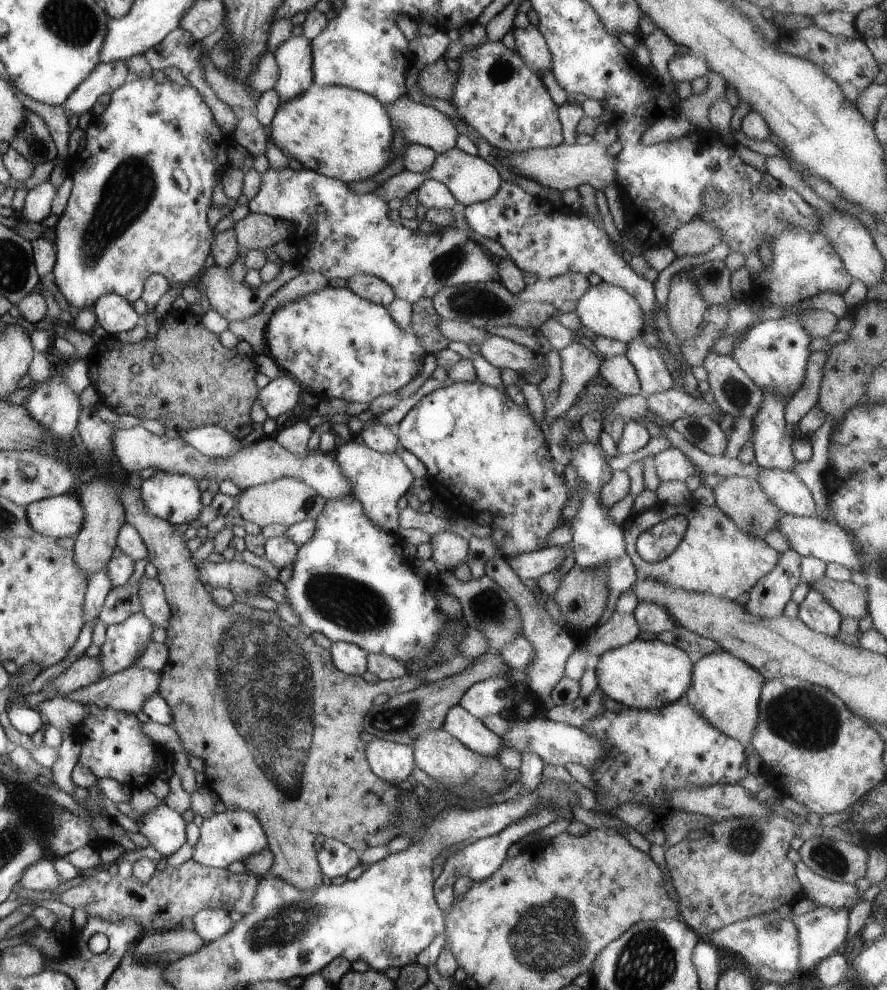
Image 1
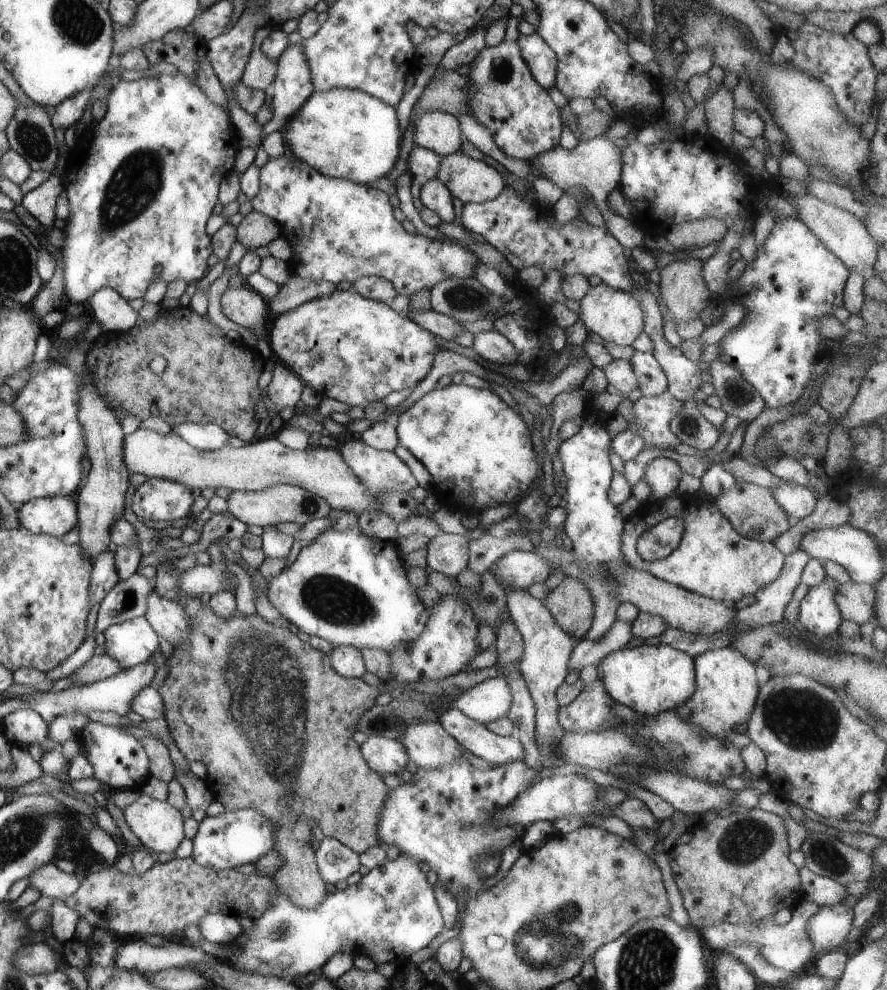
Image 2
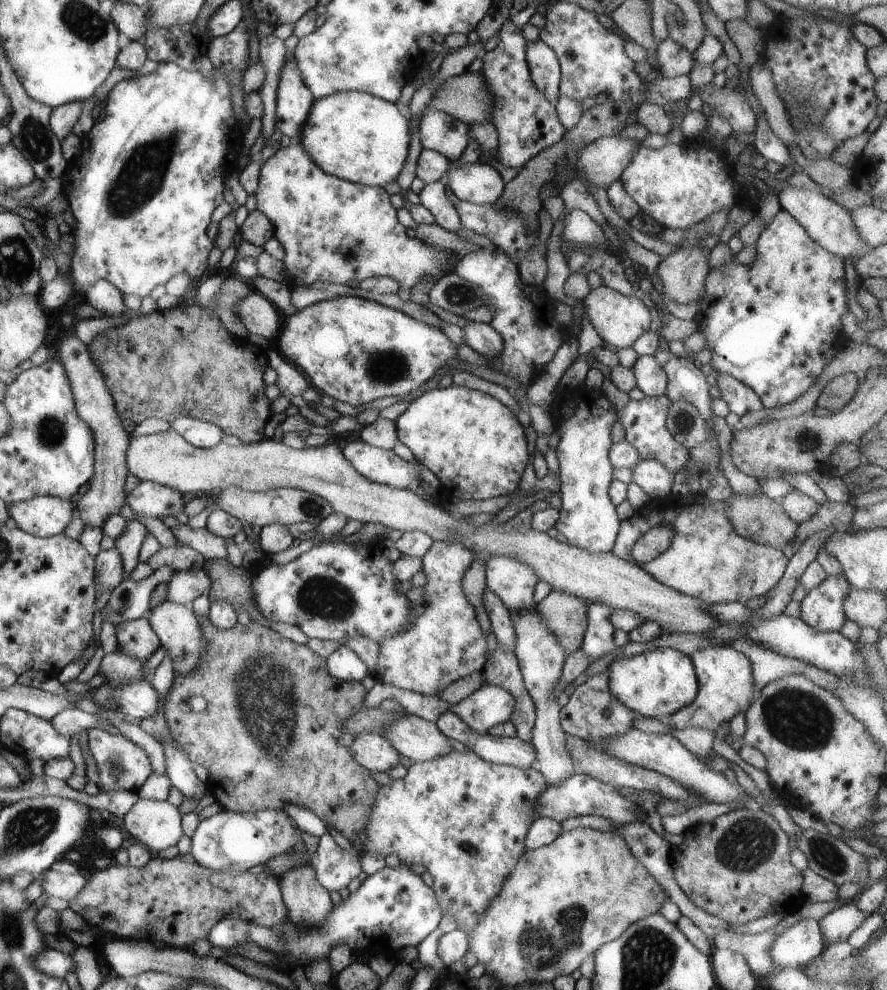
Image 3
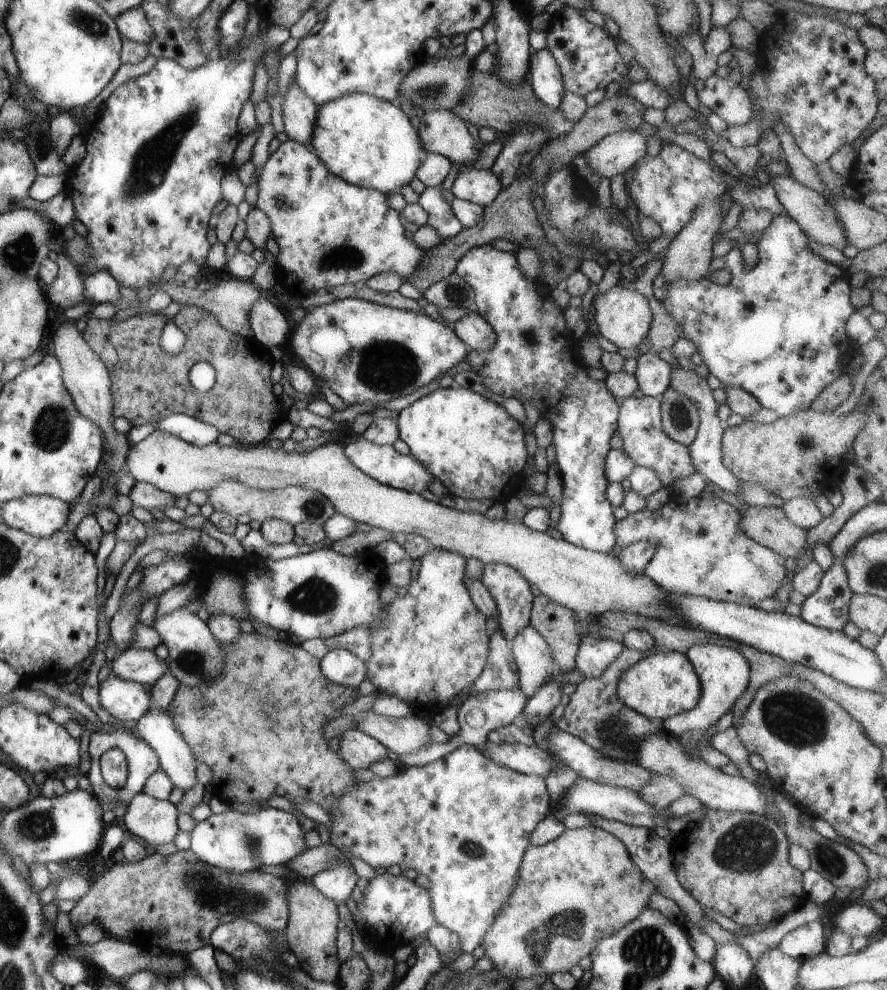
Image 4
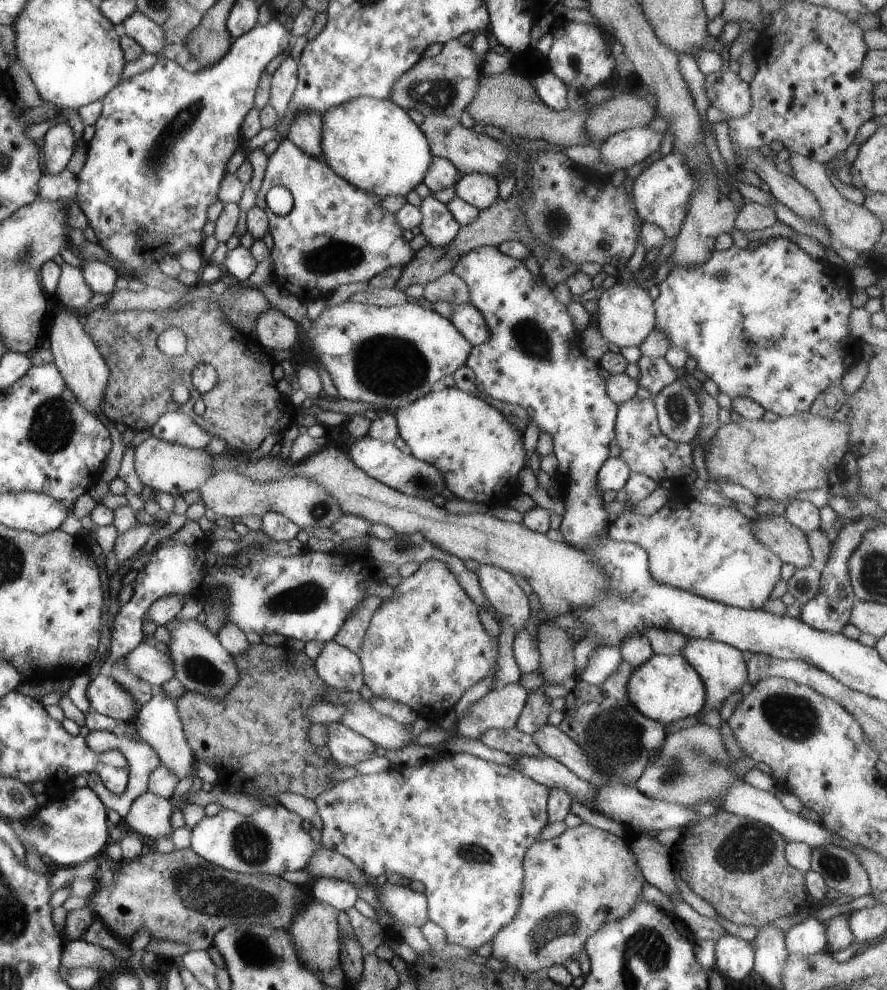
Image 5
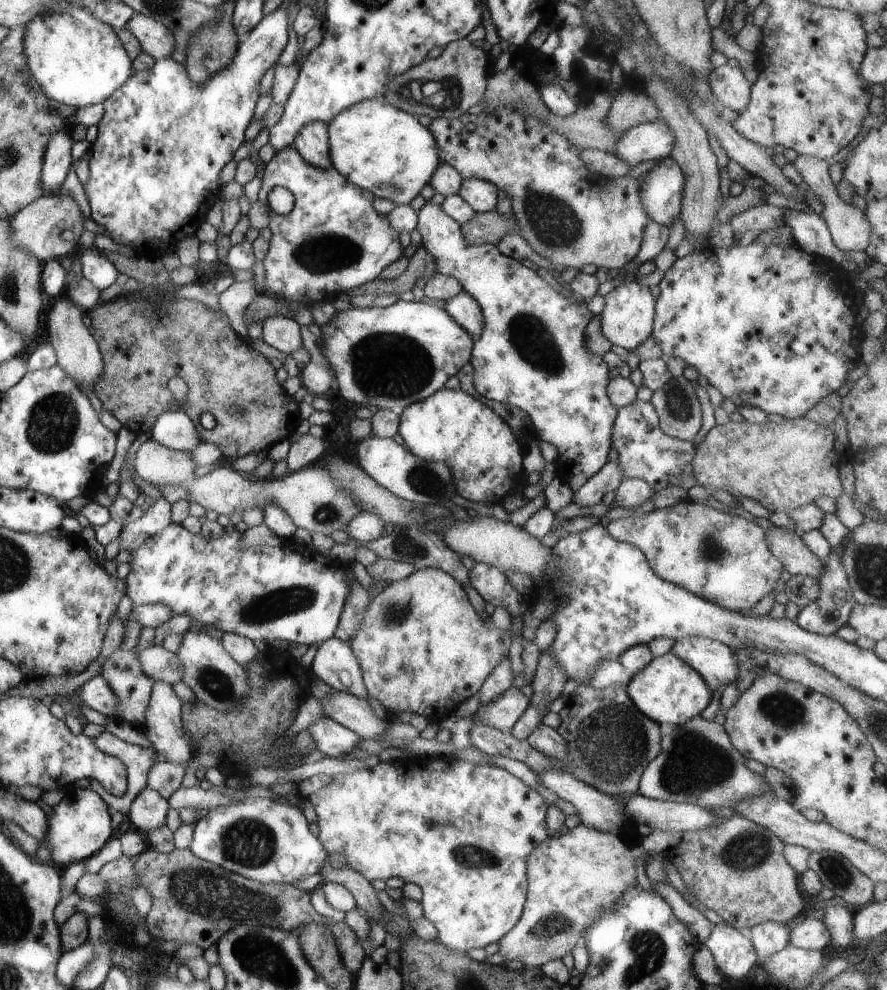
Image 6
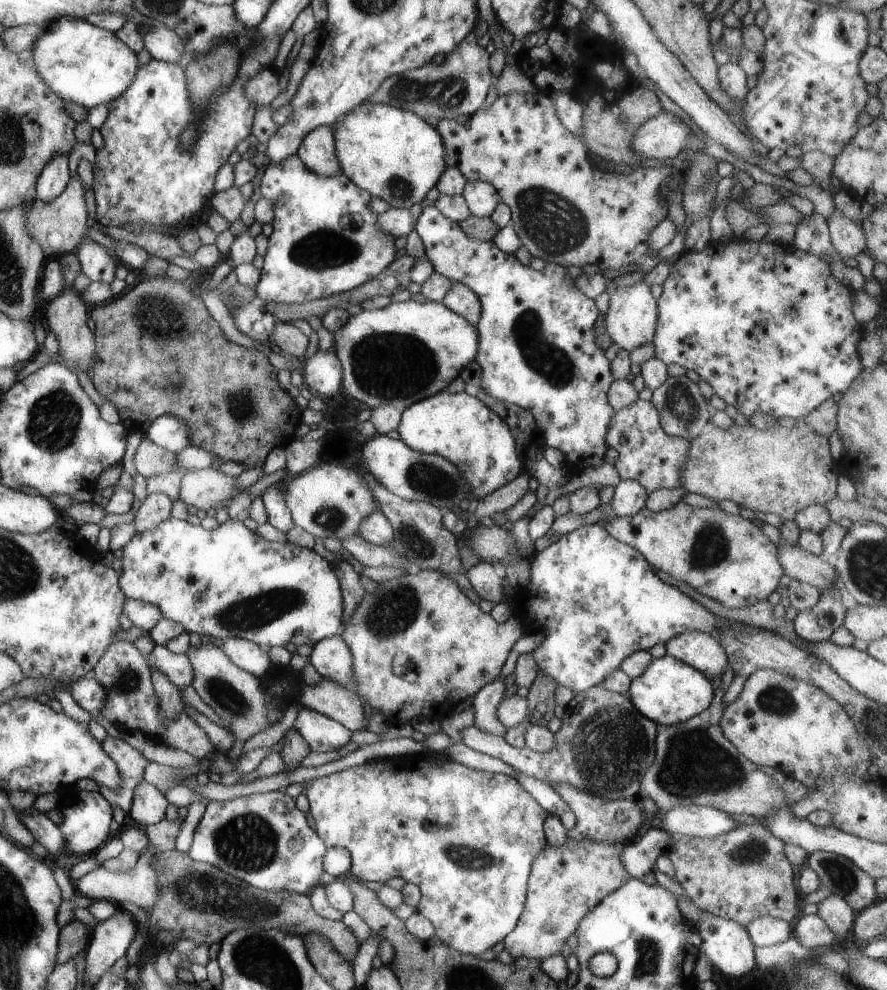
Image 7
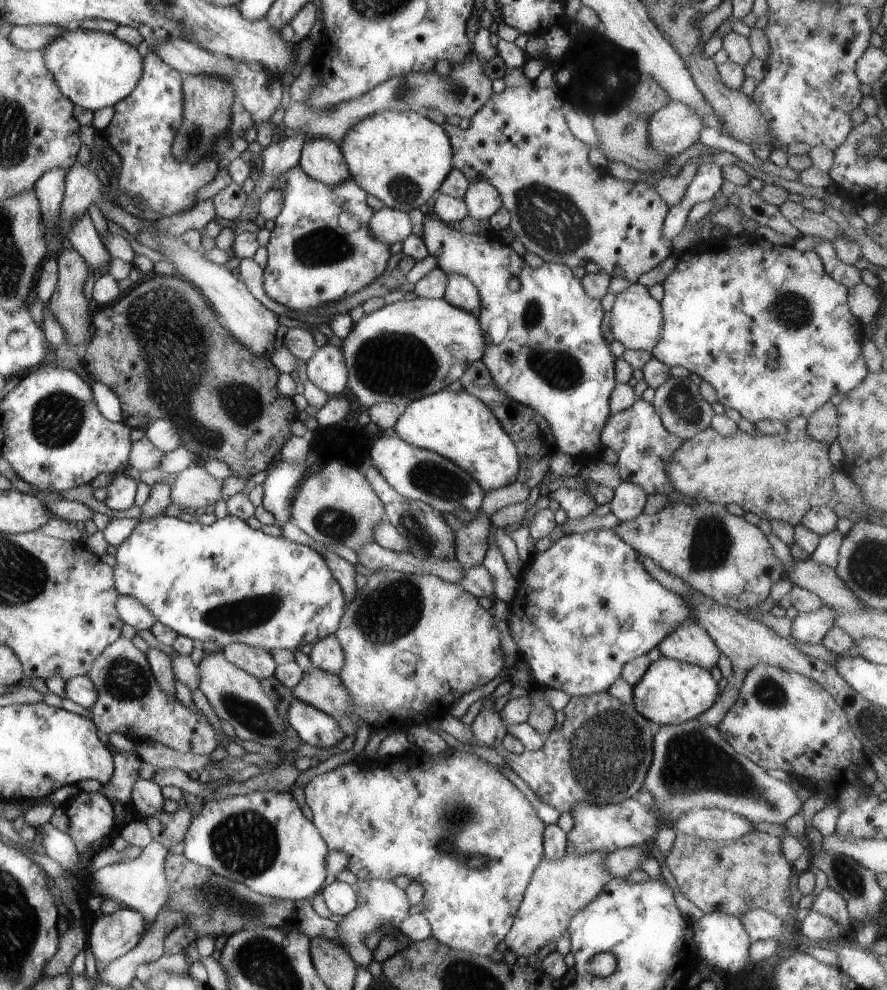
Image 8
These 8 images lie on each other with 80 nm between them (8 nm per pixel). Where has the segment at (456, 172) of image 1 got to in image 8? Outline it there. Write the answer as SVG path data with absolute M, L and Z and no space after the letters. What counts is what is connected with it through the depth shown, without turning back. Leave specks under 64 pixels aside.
M486 181L469 184L463 199L470 216L477 221L487 221L503 206L500 193Z

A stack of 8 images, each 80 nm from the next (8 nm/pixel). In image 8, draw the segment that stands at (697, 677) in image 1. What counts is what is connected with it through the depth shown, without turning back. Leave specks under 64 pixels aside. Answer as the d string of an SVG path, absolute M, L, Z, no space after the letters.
M694 620L680 625L657 647L666 658L684 661L707 671L717 666L721 653L706 629Z

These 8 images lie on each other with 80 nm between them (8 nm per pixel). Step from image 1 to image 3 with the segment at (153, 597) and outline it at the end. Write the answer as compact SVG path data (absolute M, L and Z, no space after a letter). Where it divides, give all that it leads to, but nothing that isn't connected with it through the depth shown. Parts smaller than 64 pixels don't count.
M162 601L149 610L146 618L152 630L158 635L162 648L168 650L174 672L185 675L193 673L204 652L203 632L193 609L180 603Z

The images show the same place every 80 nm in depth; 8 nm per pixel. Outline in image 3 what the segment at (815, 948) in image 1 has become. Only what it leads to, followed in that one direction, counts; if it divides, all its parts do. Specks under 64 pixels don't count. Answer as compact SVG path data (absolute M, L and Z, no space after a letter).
M852 902L831 910L818 921L818 924L825 937L826 944L831 945L846 941L866 918L868 916Z

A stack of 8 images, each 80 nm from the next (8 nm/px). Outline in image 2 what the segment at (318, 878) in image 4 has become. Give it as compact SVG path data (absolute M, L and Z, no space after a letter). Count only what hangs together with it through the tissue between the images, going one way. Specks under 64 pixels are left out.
M324 837L320 847L315 851L315 861L324 882L335 884L359 870L361 864L359 854L351 848L346 848L333 837Z

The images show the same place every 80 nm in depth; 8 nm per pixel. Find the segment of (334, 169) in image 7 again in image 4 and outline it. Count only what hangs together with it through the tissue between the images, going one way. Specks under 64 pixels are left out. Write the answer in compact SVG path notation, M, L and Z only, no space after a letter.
M295 80L291 82L284 95L282 116L283 131L288 138L310 147L311 136L316 126L316 118L318 118L318 106L303 93Z

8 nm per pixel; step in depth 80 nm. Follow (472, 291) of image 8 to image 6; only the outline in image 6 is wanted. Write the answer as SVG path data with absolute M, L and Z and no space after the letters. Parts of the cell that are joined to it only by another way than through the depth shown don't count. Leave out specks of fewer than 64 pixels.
M466 291L459 292L444 304L445 311L474 339L483 333L483 314L479 304Z

